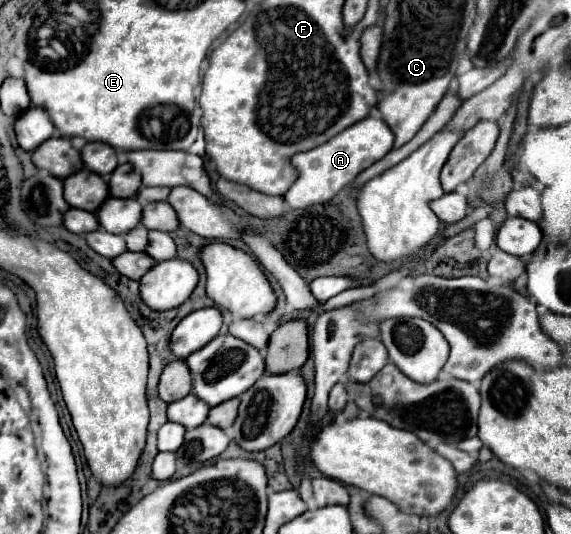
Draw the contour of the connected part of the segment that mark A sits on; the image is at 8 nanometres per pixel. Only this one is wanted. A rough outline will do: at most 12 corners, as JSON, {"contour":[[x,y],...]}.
{"contour":[[367,116],[329,142],[295,154],[287,208],[331,200],[393,146]]}

